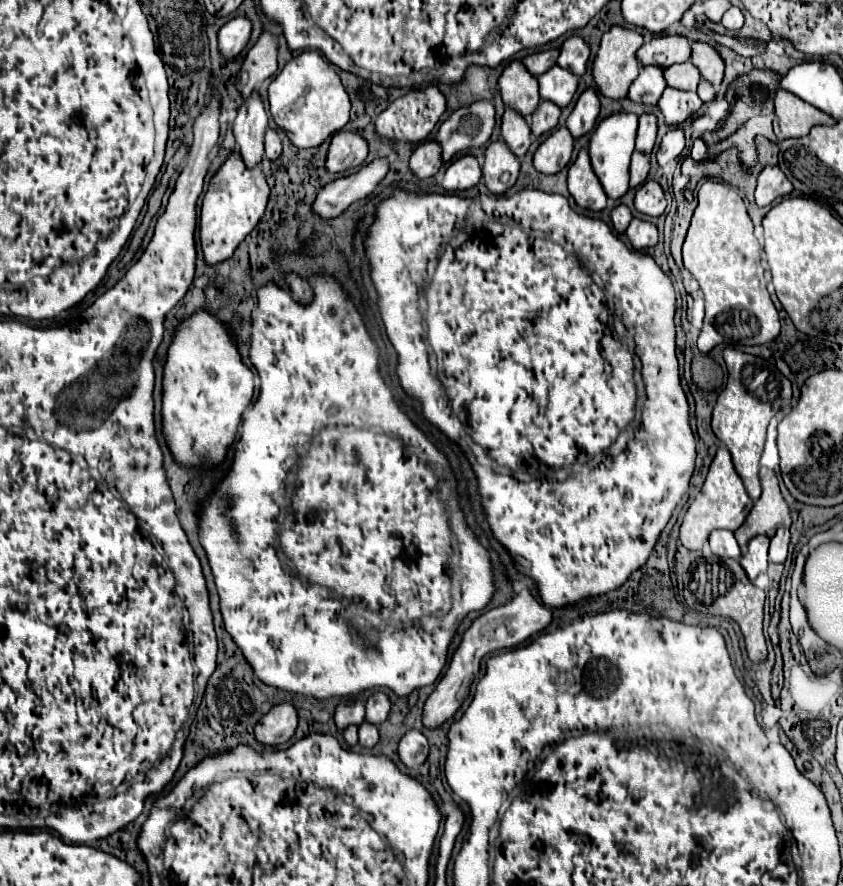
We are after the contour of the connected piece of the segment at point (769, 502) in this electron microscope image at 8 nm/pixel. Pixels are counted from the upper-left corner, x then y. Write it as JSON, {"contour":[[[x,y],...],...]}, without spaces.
{"contour":[[[761,468],[761,486],[763,494],[755,502],[753,510],[749,512],[745,524],[741,524],[739,530],[735,530],[737,544],[741,550],[747,546],[747,542],[759,534],[773,536],[777,528],[789,526],[791,516],[789,516],[789,506],[781,496],[779,490],[779,480],[771,468]]]}

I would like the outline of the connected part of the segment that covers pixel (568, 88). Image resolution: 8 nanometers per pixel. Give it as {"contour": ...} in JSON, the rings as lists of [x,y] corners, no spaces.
{"contour":[[[555,64],[545,74],[539,76],[541,98],[561,104],[561,108],[565,108],[577,90],[577,82],[579,82],[577,76]]]}

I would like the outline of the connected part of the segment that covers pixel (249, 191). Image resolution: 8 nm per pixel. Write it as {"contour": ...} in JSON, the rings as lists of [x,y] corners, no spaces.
{"contour":[[[231,150],[223,166],[209,182],[209,190],[203,198],[201,206],[201,248],[207,264],[219,264],[233,256],[235,248],[245,240],[245,236],[257,226],[261,220],[267,202],[271,196],[271,188],[261,166],[247,168],[239,150]]]}

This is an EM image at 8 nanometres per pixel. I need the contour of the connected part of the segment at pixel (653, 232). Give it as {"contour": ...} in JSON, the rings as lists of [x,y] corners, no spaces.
{"contour":[[[633,218],[627,232],[625,232],[635,250],[643,250],[657,244],[657,226],[651,220]]]}

